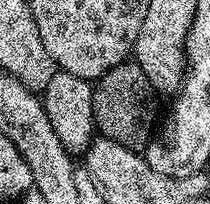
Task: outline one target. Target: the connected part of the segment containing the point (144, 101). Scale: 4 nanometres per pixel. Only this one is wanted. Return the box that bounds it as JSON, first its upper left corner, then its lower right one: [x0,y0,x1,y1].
[92,62,154,149]

